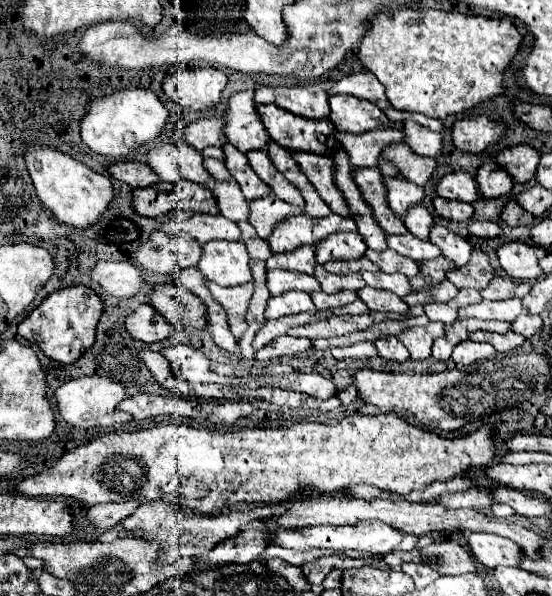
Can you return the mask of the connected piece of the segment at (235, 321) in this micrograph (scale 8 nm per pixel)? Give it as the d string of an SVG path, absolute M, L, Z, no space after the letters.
M207 282L207 288L211 290L211 296L227 310L227 318L229 318L229 326L231 332L241 338L241 334L247 330L247 310L249 310L249 300L253 296L253 282L241 284L241 286L233 286L233 288L223 288L217 286L213 282Z

